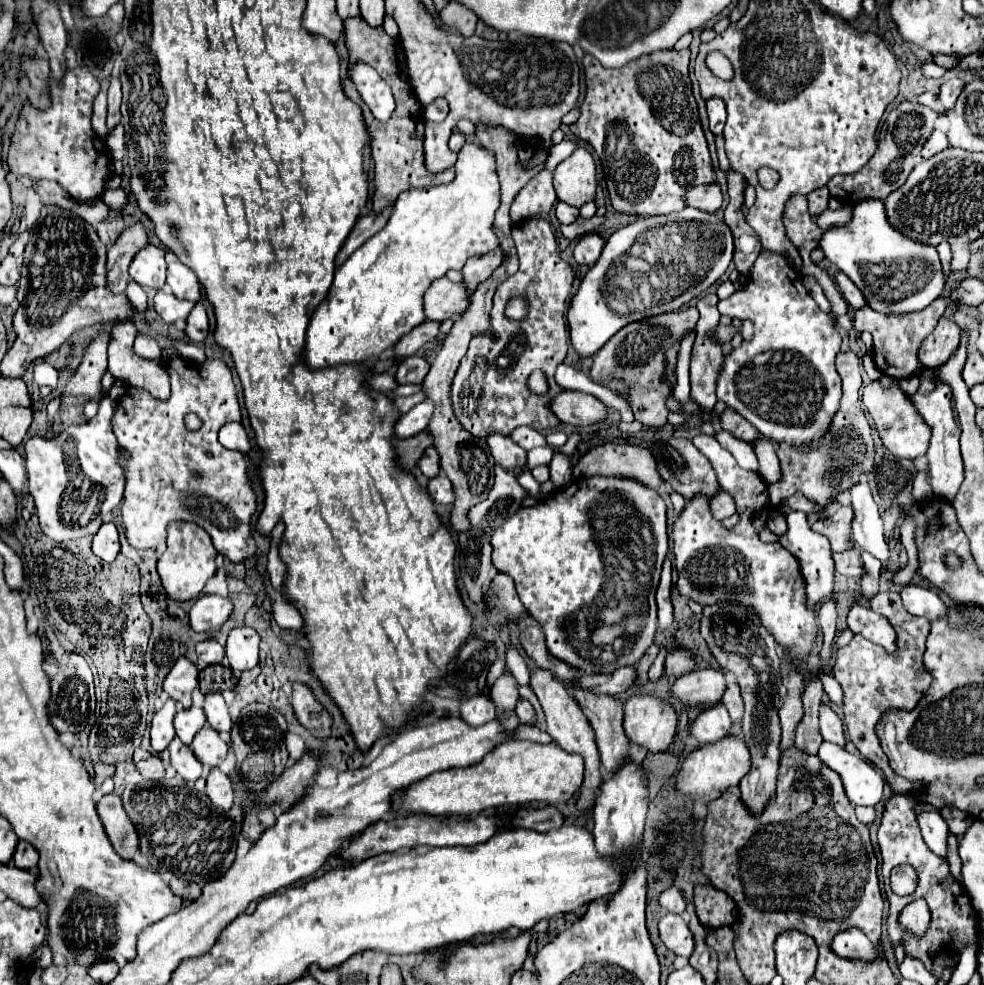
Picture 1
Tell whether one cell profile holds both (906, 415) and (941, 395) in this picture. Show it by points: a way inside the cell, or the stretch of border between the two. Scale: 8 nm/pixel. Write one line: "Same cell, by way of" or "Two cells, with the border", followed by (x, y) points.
Two cells, with the border (908, 396), (908, 400), (912, 403), (912, 406), (915, 406), (920, 418), (923, 418), (923, 421), (932, 431), (930, 445), (925, 455)

